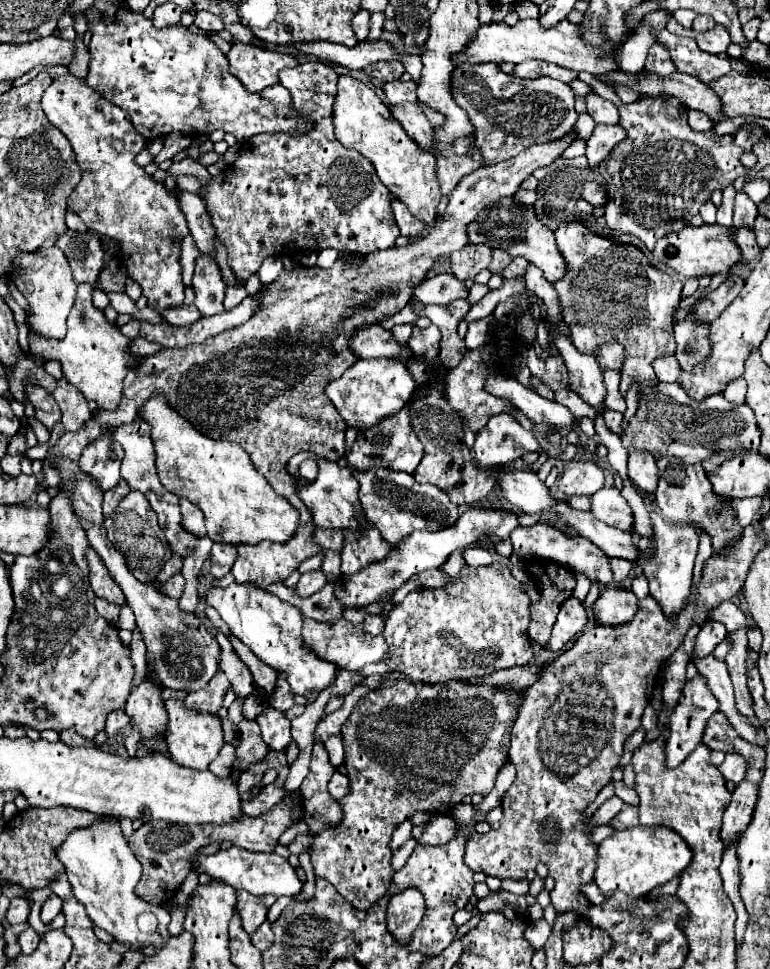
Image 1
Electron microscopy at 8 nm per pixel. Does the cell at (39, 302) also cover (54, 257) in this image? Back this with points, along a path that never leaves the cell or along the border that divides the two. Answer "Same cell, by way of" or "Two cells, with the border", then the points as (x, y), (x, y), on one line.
Same cell, by way of (44, 300), (45, 282)

